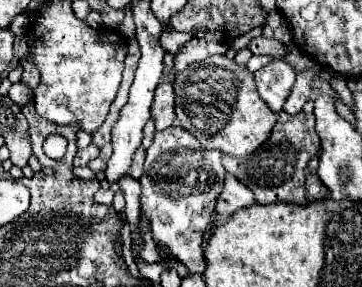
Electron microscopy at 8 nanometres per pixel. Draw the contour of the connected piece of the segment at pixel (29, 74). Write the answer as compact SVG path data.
M24 63L24 73L22 73L22 81L34 91L34 87L38 87L40 83L40 73L36 69L34 63Z

